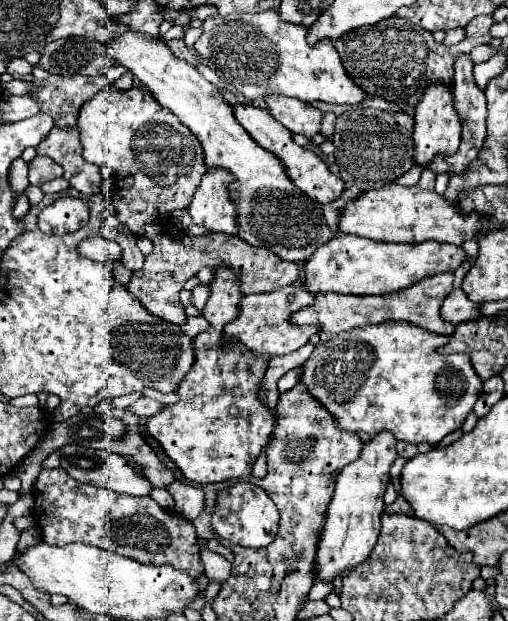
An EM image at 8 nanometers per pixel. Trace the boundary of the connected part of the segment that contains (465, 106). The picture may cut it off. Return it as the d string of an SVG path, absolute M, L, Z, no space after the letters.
M461 55L455 61L455 111L459 115L461 121L461 145L457 149L457 153L453 157L441 157L441 161L433 161L433 165L429 165L429 169L437 175L437 173L449 173L449 175L459 175L465 171L465 167L479 155L483 139L485 139L485 117L487 117L487 101L483 91L475 85L473 79L473 63L469 59L469 55Z

